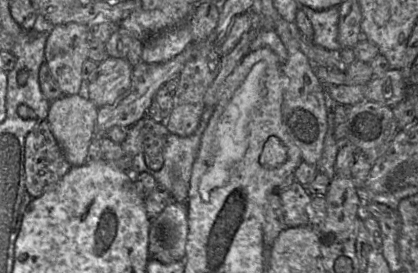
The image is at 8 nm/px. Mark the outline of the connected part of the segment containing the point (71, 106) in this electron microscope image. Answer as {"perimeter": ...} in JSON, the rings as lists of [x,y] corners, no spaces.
{"perimeter":[[[83,92],[62,96],[49,105],[46,120],[71,166],[86,163],[90,142],[95,137],[98,109]]]}

